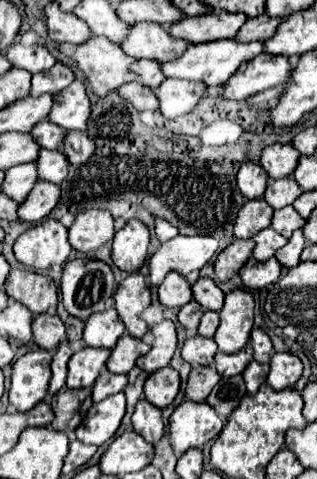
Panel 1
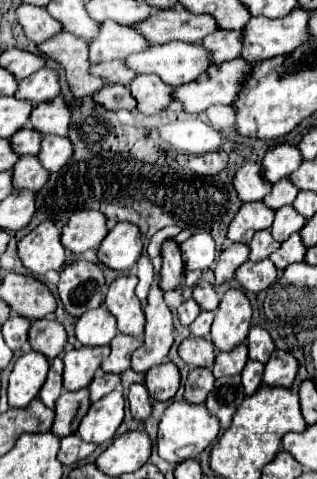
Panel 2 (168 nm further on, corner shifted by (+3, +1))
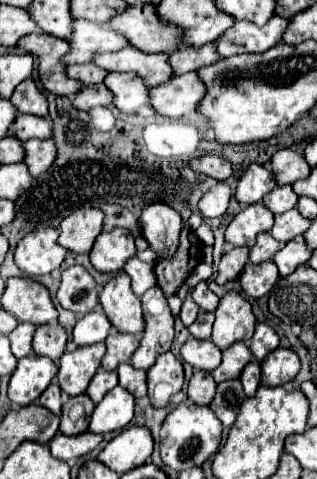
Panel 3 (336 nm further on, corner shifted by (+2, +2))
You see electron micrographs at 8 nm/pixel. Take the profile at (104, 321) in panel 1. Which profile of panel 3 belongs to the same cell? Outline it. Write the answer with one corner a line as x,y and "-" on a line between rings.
93,310
85,316
81,316
73,328
73,342
77,346
89,346
97,342
105,342
109,336
111,322
105,316
103,310

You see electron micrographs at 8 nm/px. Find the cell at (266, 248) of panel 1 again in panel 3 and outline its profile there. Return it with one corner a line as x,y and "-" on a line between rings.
263,232
257,236
257,244
251,248
251,254
249,254
249,260
253,264
261,264
261,262
267,262
267,260
273,260
273,256
283,248
283,242
275,240
271,234

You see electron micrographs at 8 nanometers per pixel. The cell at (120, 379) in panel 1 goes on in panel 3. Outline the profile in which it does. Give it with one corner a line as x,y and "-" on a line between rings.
99,370
95,374
95,378
91,380
89,388
87,388
87,396
97,404
103,400
103,396
115,388
119,382
117,382
117,372
107,372
107,370

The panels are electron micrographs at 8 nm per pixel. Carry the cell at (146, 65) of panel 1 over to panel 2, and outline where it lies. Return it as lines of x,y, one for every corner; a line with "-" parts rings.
108,61
108,63
92,65
92,75
102,77
108,83
122,83
122,85
128,85
136,77
136,73
130,71
124,65
124,61

